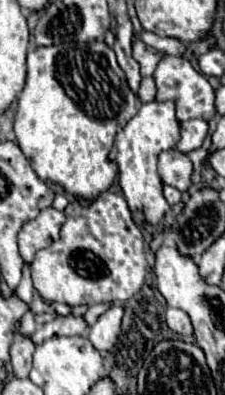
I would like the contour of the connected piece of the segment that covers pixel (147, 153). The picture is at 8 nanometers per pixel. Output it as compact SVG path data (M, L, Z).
M143 103L141 109L127 125L117 133L109 161L119 167L119 187L129 203L131 211L141 211L147 225L157 225L169 211L169 203L163 197L163 181L157 173L157 157L161 151L173 149L179 141L179 123L175 119L175 103Z

